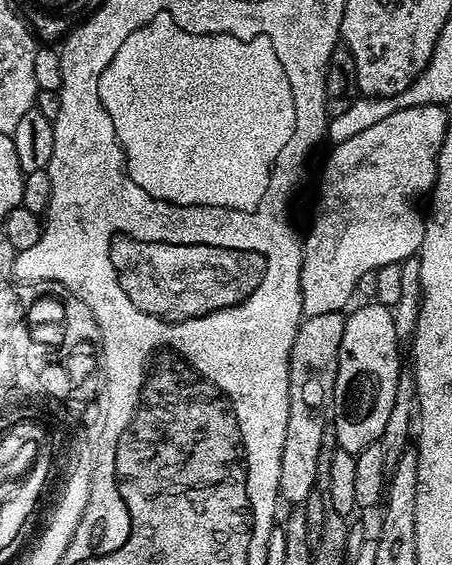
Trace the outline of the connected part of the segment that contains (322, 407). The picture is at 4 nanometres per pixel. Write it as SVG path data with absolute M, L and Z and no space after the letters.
M344 312L305 317L297 329L289 356L289 414L279 463L279 487L282 502L301 507L307 495L318 488L317 468L322 468L321 444L327 437L327 418L331 413L335 379L339 367L339 347L343 343Z

